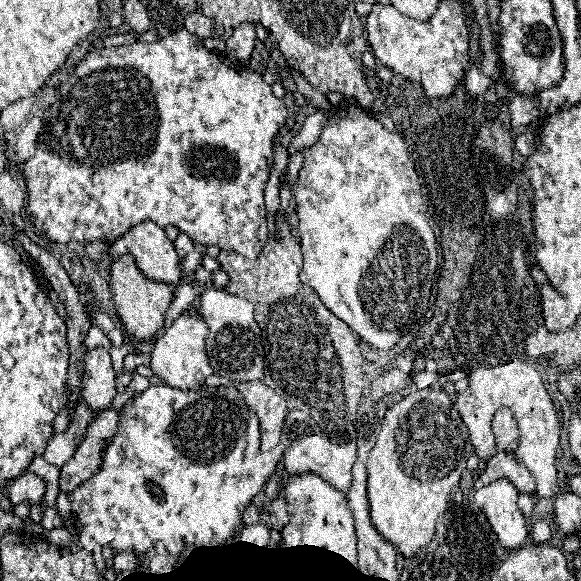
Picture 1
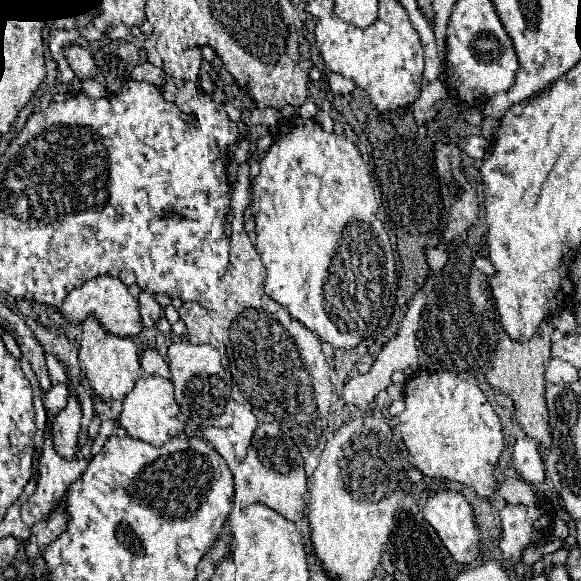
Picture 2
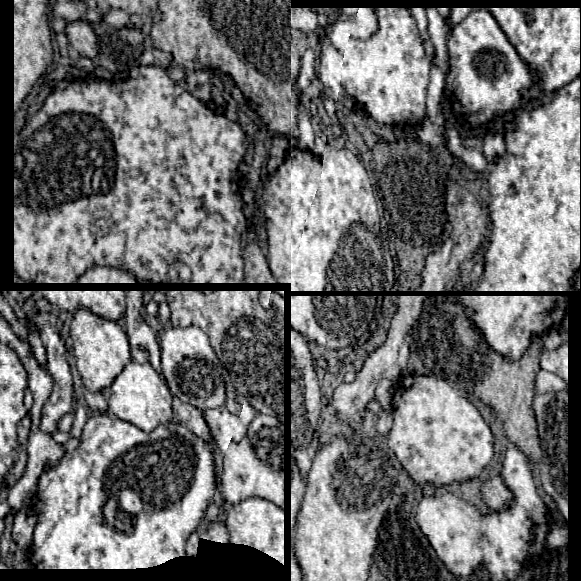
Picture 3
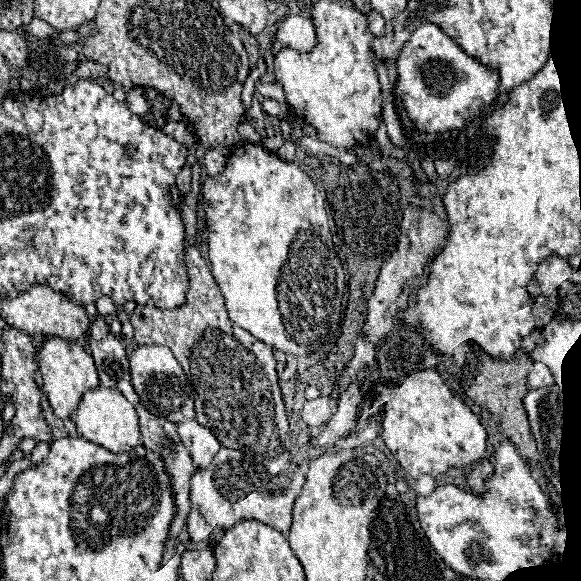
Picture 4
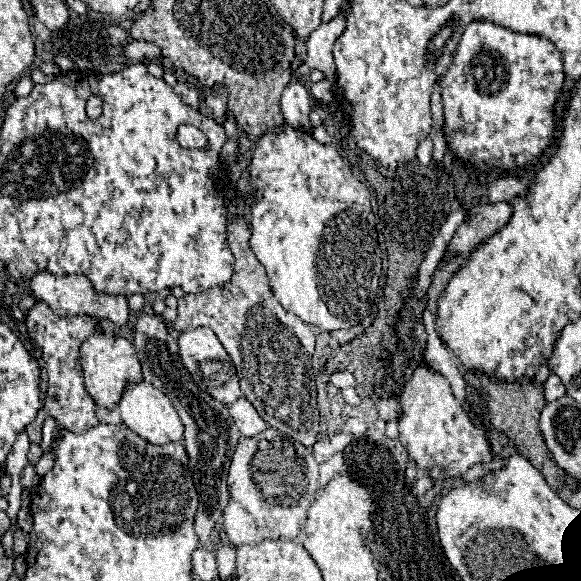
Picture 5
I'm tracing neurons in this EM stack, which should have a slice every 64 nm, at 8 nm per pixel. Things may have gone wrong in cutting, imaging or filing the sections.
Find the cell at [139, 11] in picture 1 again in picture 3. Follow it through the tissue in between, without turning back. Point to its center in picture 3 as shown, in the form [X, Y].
[81, 37]

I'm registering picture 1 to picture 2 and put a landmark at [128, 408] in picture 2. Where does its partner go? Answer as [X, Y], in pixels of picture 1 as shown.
[158, 354]

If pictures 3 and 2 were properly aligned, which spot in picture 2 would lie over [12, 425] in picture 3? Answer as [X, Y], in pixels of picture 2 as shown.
[23, 442]

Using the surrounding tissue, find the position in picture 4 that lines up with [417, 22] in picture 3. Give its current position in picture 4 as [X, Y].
[363, 34]

